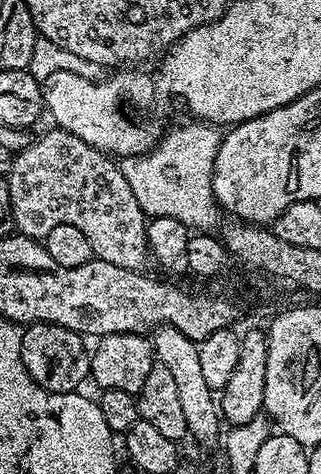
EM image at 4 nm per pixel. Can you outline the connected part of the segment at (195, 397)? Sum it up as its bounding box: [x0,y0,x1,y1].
[152,326,220,444]

